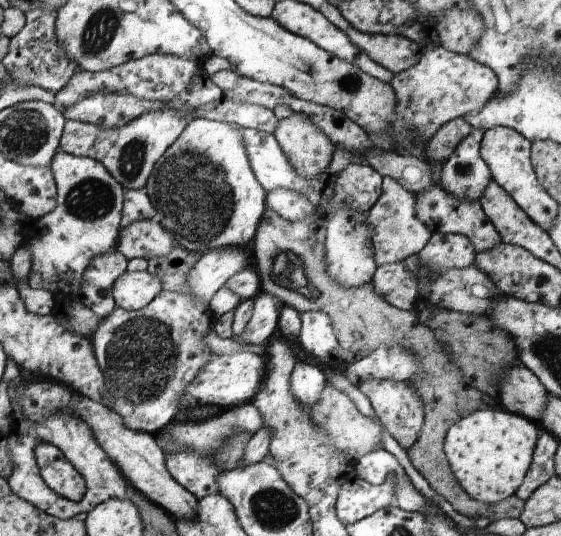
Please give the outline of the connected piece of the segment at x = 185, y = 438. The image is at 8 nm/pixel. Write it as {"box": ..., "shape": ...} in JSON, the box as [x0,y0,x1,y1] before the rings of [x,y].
{"box":[155,402,263,499],"shape":[[[245,402],[244,405],[236,405],[229,409],[220,410],[204,420],[187,422],[170,422],[164,429],[155,434],[158,443],[171,443],[182,447],[165,454],[167,469],[183,487],[195,494],[199,499],[216,494],[219,490],[219,476],[226,470],[219,464],[221,448],[226,442],[235,437],[237,431],[246,431],[252,436],[262,429],[263,414],[254,403]]]}

